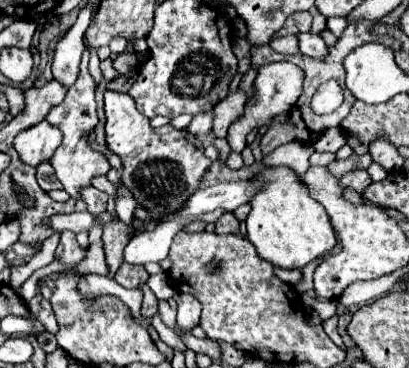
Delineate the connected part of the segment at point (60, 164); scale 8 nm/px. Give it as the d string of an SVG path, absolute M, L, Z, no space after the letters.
M83 52L79 76L77 76L75 84L67 90L65 100L61 104L57 104L55 108L51 108L51 112L45 118L51 126L57 126L63 132L63 144L55 150L51 164L55 168L59 182L63 184L63 190L67 194L71 194L71 198L75 198L75 200L81 200L81 190L91 186L93 178L107 176L107 172L111 170L107 156L103 156L101 152L97 152L89 146L89 134L97 128L99 116L95 112L95 80L89 74L87 62L89 62L89 52Z

